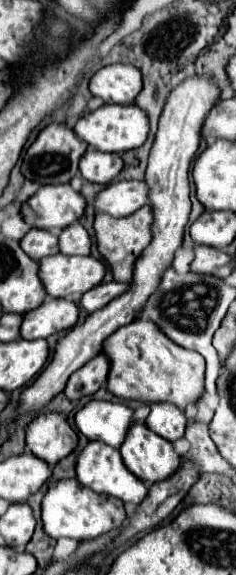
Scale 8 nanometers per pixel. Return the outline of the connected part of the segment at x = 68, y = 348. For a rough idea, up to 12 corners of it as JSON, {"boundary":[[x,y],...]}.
{"boundary":[[208,75],[178,83],[148,157],[152,243],[130,289],[74,325],[22,393],[46,405],[134,321],[182,245],[188,169],[218,103]]}

